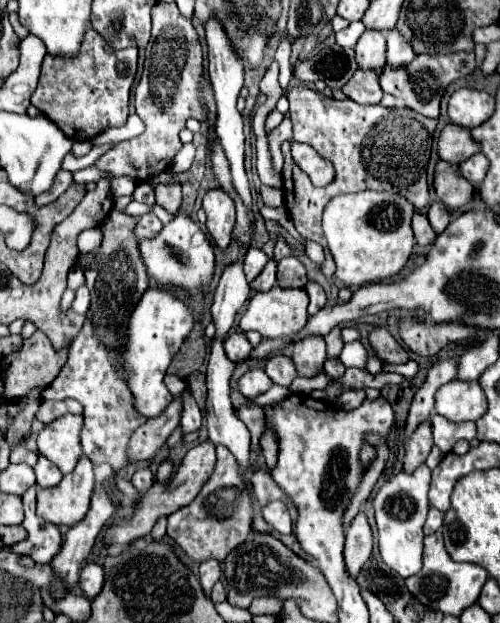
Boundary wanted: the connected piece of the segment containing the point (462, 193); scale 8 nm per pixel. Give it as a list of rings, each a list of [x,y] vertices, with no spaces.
[[[442,160],[436,164],[434,190],[438,200],[446,204],[448,208],[464,206],[474,194],[474,186],[466,178],[460,176],[458,166],[450,162],[442,162]]]

